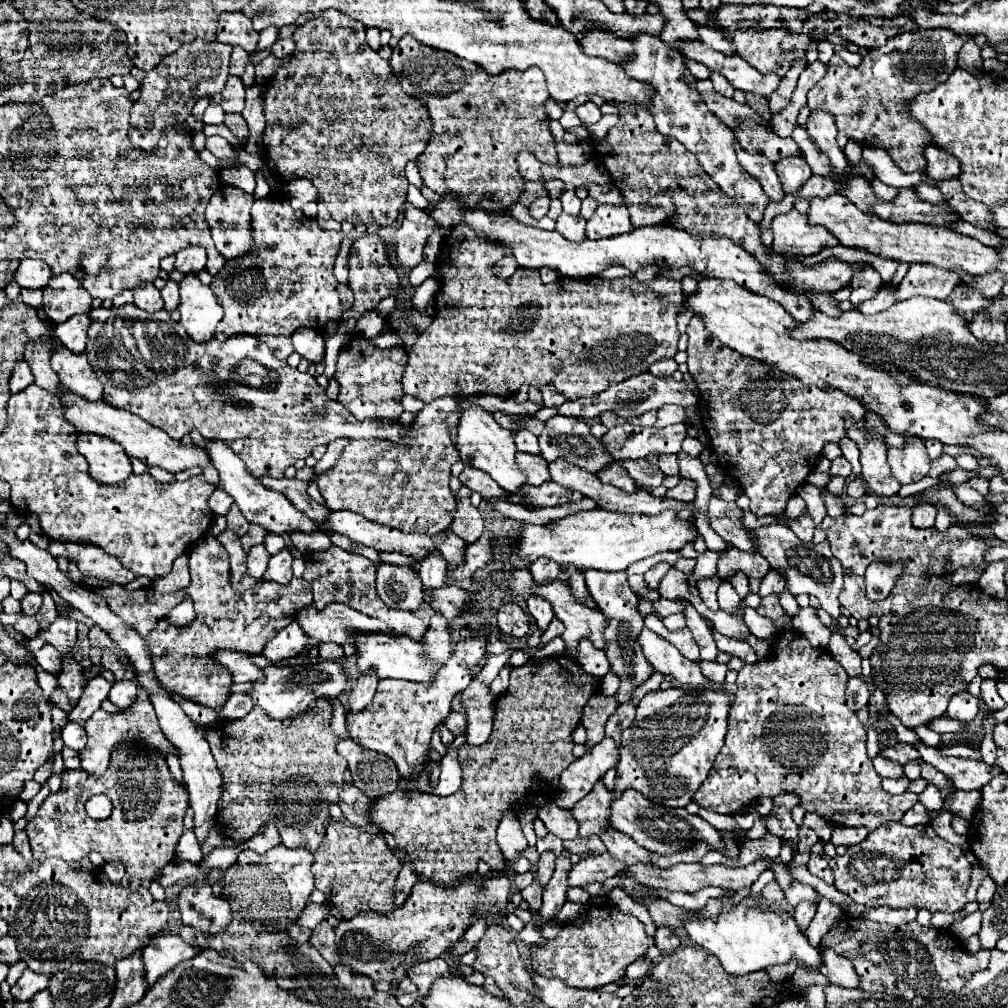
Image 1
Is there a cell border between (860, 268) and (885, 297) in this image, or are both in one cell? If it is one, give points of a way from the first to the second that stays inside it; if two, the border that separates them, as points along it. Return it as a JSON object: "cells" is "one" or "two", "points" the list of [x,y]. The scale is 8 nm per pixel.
{"cells":"two","points":[[858,308],[863,301],[874,297],[877,289],[884,282]]}

